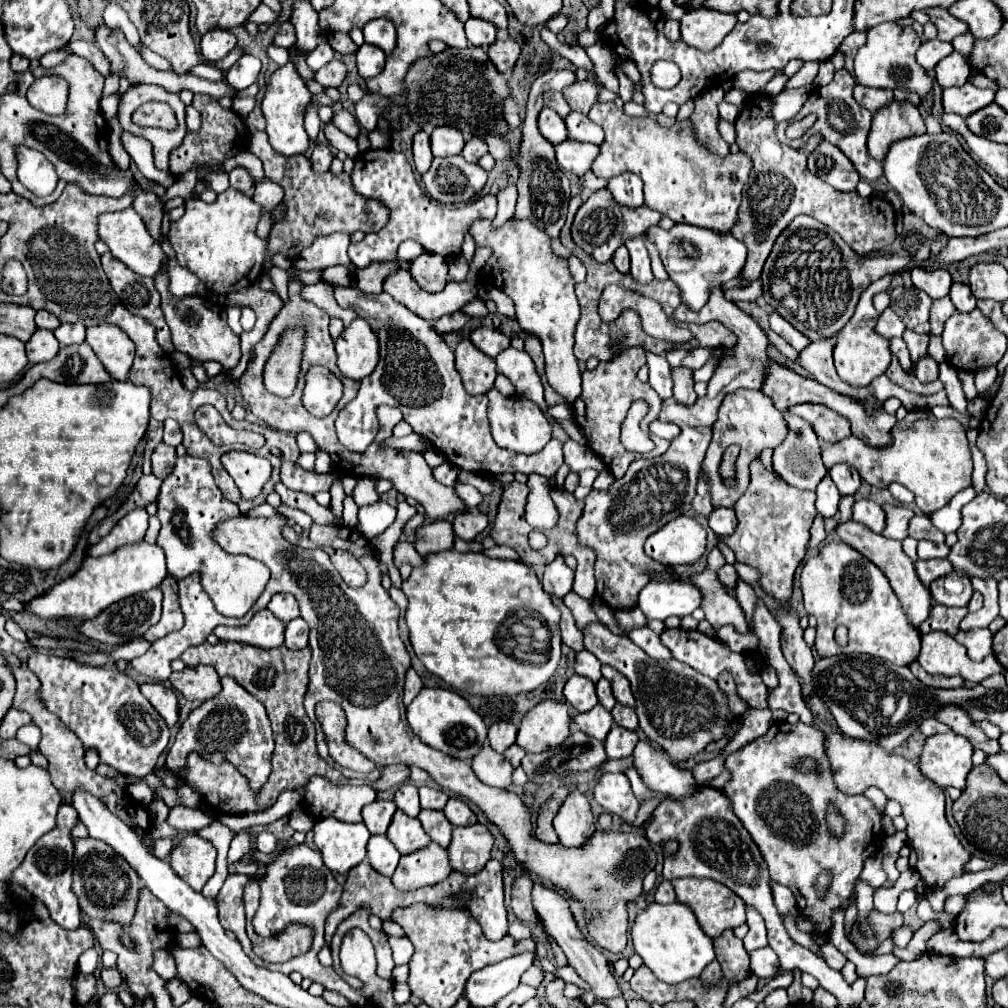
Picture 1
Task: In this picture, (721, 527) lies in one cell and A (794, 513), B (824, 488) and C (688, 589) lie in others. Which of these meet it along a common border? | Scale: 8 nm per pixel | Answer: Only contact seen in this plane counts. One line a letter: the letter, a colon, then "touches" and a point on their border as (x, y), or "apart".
A: touches (735, 525)
B: apart
C: apart

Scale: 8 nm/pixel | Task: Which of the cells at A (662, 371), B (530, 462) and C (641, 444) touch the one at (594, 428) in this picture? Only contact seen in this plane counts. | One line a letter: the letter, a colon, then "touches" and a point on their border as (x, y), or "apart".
A: touches (655, 391)
B: apart
C: touches (626, 416)

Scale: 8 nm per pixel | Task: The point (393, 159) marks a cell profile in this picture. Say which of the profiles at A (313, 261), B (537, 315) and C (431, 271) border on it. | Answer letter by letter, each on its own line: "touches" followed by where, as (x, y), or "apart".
A: touches (348, 254)
B: touches (478, 219)
C: touches (435, 253)

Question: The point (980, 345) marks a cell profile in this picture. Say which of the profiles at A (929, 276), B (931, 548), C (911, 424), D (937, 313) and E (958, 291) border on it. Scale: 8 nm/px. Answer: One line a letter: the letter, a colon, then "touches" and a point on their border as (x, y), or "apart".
A: apart
B: apart
C: apart
D: touches (945, 321)
E: touches (965, 312)

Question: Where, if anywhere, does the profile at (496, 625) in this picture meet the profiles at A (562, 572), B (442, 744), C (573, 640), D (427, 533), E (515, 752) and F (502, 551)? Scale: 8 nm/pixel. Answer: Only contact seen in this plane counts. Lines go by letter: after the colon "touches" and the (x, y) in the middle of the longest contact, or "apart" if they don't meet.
A: touches (544, 590)
B: touches (455, 690)
C: touches (559, 619)
D: touches (438, 551)
E: apart
F: touches (499, 558)

